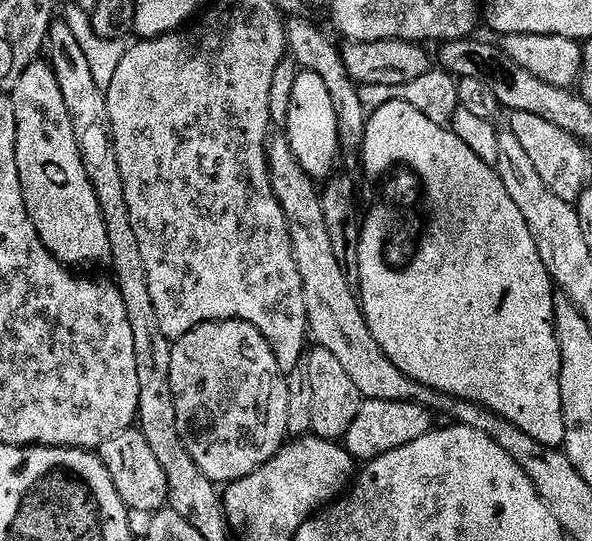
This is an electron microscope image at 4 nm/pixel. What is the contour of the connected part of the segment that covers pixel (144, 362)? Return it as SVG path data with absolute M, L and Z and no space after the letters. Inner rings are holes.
M59 19L52 20L51 28L47 32L45 57L51 70L55 72L57 87L61 87L61 99L65 99L65 111L69 111L69 119L73 123L73 135L81 151L85 175L89 175L89 183L95 188L97 203L105 219L105 231L109 235L109 265L115 268L114 280L121 291L121 299L125 299L129 327L133 327L133 352L137 354L139 388L137 427L145 435L153 455L157 455L157 463L161 463L165 471L170 504L178 509L185 519L198 522L199 513L203 517L214 515L215 505L217 509L216 486L203 476L177 431L177 407L171 386L173 341L165 335L165 331L161 331L161 322L157 320L157 310L149 295L149 279L145 275L141 247L137 247L137 235L133 232L133 223L129 219L125 187L115 158L115 140L111 137L107 94L104 86L99 85L97 79L93 79L89 59L85 59L85 51L81 51L76 30L71 30Z

